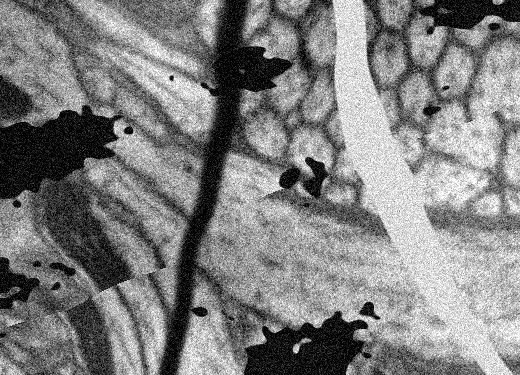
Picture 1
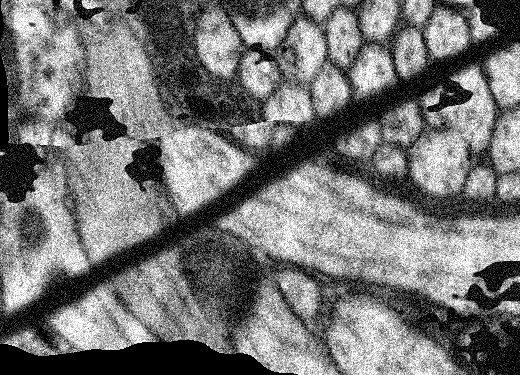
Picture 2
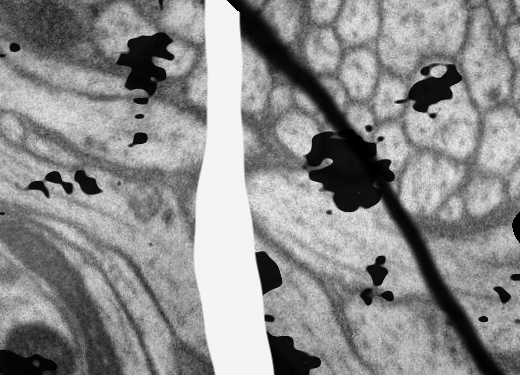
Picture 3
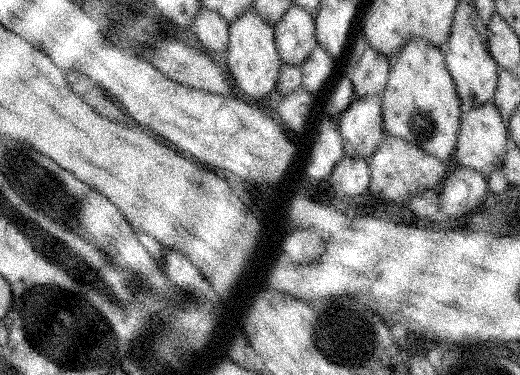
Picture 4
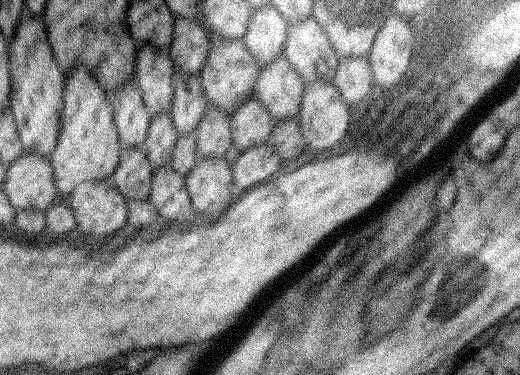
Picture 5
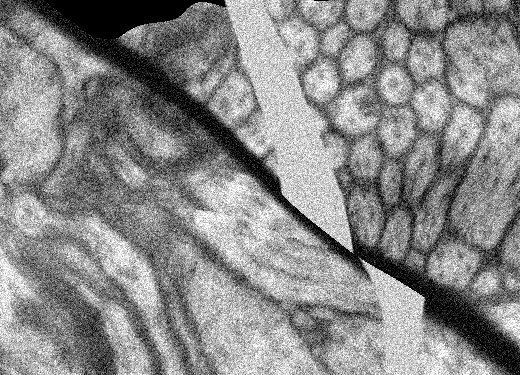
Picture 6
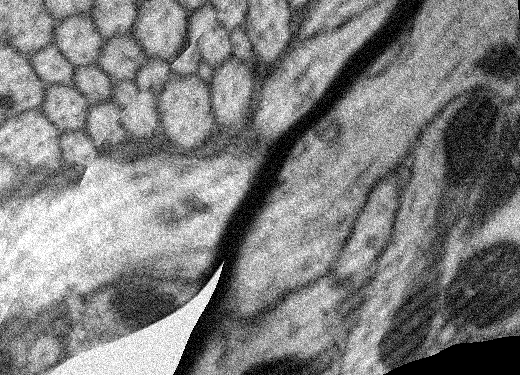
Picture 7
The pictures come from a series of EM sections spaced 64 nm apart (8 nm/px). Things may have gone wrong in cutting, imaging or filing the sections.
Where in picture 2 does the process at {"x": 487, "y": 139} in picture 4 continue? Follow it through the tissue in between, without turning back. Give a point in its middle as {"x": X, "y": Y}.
{"x": 516, "y": 141}

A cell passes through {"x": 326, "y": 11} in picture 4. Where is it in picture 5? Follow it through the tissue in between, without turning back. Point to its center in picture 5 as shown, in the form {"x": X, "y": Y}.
{"x": 228, "y": 71}

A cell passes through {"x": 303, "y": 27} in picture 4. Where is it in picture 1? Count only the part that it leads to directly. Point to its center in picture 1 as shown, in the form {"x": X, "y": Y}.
{"x": 274, "y": 47}

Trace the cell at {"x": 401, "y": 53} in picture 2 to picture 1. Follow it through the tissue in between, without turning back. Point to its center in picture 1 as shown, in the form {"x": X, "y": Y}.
{"x": 394, "y": 7}

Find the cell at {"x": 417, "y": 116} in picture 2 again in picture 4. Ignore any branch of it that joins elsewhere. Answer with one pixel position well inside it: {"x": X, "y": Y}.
{"x": 361, "y": 123}

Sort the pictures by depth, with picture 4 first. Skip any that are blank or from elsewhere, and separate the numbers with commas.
4, 7, 3, 1, 6, 5, 2

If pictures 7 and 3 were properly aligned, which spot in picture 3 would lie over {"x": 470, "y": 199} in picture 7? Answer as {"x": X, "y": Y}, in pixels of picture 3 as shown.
{"x": 46, "y": 286}

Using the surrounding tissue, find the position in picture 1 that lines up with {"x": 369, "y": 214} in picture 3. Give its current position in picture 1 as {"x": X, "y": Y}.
{"x": 289, "y": 224}

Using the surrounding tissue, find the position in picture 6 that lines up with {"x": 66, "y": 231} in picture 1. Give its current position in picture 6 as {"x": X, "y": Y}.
{"x": 44, "y": 281}

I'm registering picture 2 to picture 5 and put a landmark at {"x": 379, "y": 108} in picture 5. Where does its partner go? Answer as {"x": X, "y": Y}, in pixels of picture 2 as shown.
{"x": 228, "y": 91}

